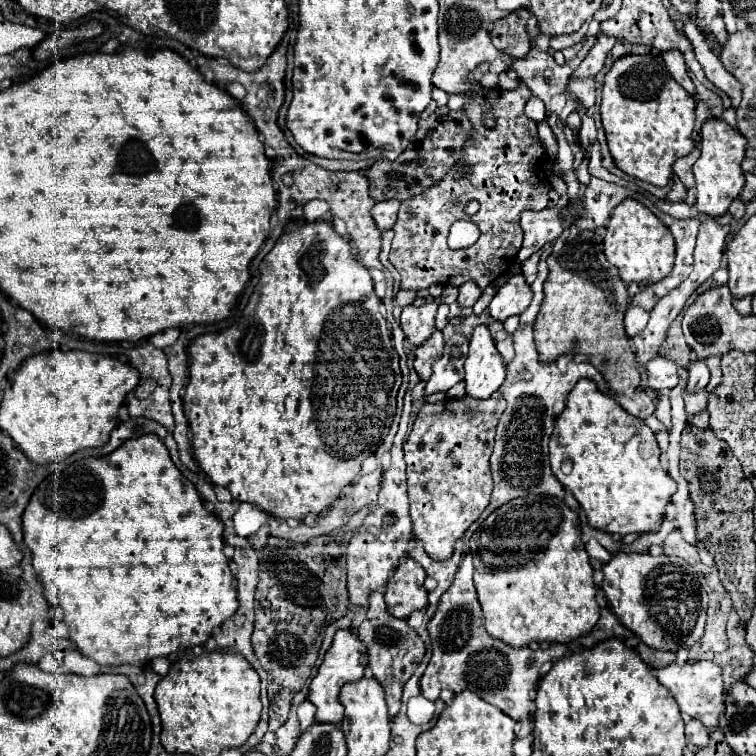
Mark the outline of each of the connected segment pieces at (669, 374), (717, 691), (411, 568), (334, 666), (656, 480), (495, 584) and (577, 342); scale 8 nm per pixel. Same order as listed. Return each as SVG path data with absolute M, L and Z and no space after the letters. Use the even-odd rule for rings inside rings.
M654 357L646 363L646 375L648 375L648 387L654 393L670 391L678 383L676 363L666 357Z
M694 661L684 665L670 663L658 669L658 681L672 691L684 719L690 717L700 719L708 729L714 729L718 725L718 719L724 711L724 699L722 699L724 685L722 685L722 673L718 665L714 665L712 661Z
M410 557L402 559L394 575L386 583L386 605L394 617L406 619L412 611L428 605L428 591L424 589L424 569Z
M338 629L330 649L324 655L324 661L318 669L318 675L310 683L308 699L316 705L316 721L320 723L340 723L344 717L344 705L340 703L340 689L348 681L356 681L364 675L366 669L366 649L352 629Z
M580 379L566 399L564 411L556 417L554 433L550 437L550 467L556 479L578 499L588 517L588 525L606 533L628 535L656 531L664 517L664 507L676 491L676 483L660 467L660 449L652 429L642 419L626 413L612 397L598 391L592 379ZM572 461L572 473L562 473L562 463Z
M526 495L504 503L474 531L468 547L474 557L474 585L488 635L512 647L522 647L532 641L568 643L580 635L586 635L596 625L600 607L594 599L594 569L580 539L580 519L564 505L562 499L550 495Z
M582 231L576 239L564 243L562 251L548 257L548 279L544 281L544 301L534 323L534 339L540 361L556 361L558 355L582 355L592 363L608 381L616 395L632 397L640 387L640 373L634 365L634 353L628 345L628 335L624 331L624 311L628 307L626 283L618 277L616 267L608 263L604 255L604 241L596 231Z

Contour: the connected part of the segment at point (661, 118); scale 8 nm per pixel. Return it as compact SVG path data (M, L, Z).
M624 55L604 77L600 113L606 141L616 167L636 179L658 187L672 179L674 161L694 149L694 111L696 99L672 79L658 55Z

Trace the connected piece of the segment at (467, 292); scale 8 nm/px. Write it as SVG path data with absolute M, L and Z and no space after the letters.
M472 281L460 285L458 291L460 291L458 293L458 305L462 305L462 307L472 307L478 301L478 297L482 295L480 287L476 283L472 283Z

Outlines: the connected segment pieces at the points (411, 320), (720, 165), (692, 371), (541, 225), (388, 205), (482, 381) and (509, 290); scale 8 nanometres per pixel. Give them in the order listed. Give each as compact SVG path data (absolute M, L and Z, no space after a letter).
M430 301L424 305L408 305L402 309L400 327L412 345L420 345L424 339L430 337L434 329L436 311L438 311L436 301Z
M710 117L702 125L702 141L700 141L700 151L702 155L694 163L694 177L696 177L696 209L710 215L718 217L724 215L730 207L730 203L740 195L744 187L744 173L742 173L742 161L746 157L746 137L730 127L724 119L714 119Z
M692 359L692 361L688 363L686 371L688 371L688 391L694 393L694 391L700 391L700 389L704 389L704 387L708 385L710 371L708 371L708 367L706 367L704 361Z
M548 207L542 211L524 211L520 215L520 227L524 231L524 243L518 253L520 263L526 261L538 249L542 249L544 243L552 243L564 231L558 207Z
M392 199L392 201L380 201L374 205L372 209L372 217L378 225L378 229L392 229L394 221L396 221L396 215L398 215L398 207L400 207L400 201Z
M478 325L472 331L464 373L466 393L476 399L488 399L504 383L504 361L496 351L486 325Z
M524 275L510 277L510 281L494 295L488 310L496 321L504 321L510 315L520 315L532 301L532 291Z

